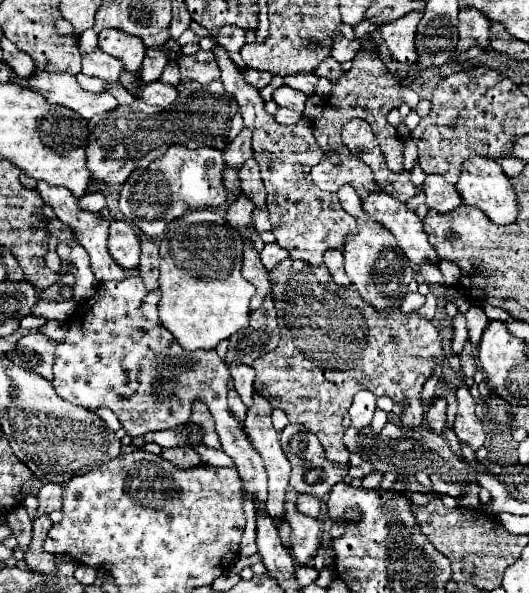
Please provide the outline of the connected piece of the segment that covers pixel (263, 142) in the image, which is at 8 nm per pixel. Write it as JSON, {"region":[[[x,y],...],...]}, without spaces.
{"region":[[[220,45],[216,47],[216,61],[222,71],[224,87],[240,107],[238,113],[242,115],[244,127],[252,131],[252,151],[256,163],[260,165],[262,181],[268,191],[266,203],[276,243],[286,249],[292,259],[300,259],[310,265],[322,265],[324,251],[342,249],[344,237],[356,229],[356,221],[352,215],[340,209],[336,193],[318,189],[310,179],[310,169],[324,157],[324,153],[316,153],[318,143],[312,137],[310,123],[302,119],[294,125],[276,125],[276,121],[272,121],[272,115],[264,111],[264,99],[260,97],[260,91],[252,89],[252,85],[244,85],[238,67]]]}

